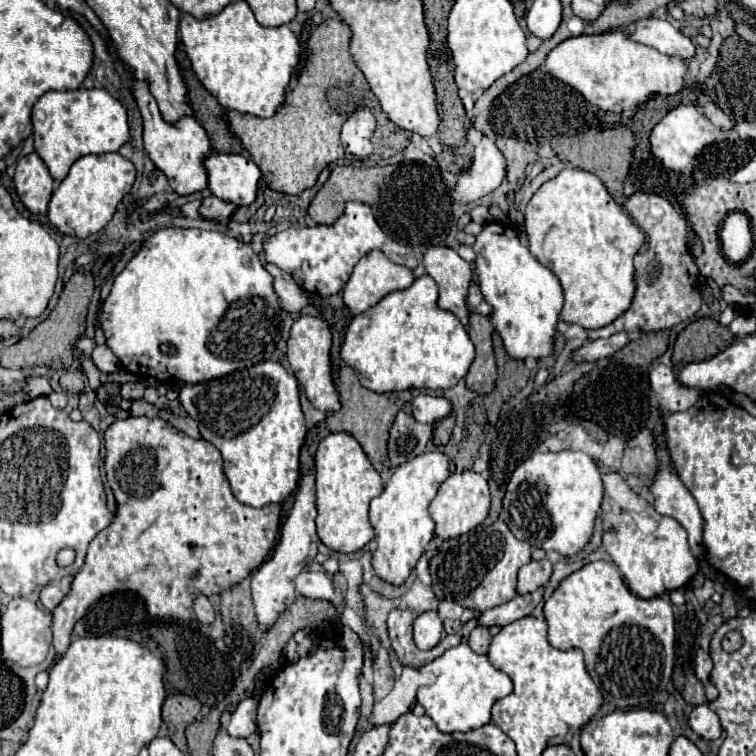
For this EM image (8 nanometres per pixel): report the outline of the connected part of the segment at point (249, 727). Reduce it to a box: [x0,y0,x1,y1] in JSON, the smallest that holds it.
[227,698,257,738]

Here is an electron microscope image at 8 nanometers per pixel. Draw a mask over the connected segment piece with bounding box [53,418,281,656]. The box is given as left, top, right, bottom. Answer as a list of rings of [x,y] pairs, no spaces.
[[[161,418],[115,420],[105,430],[105,450],[105,474],[117,500],[117,512],[111,526],[101,530],[89,544],[85,562],[73,576],[69,594],[53,610],[53,646],[59,656],[71,644],[75,622],[105,594],[135,592],[143,598],[149,616],[195,620],[195,594],[211,598],[245,580],[269,556],[279,536],[281,504],[253,508],[235,500],[223,474],[221,452],[205,440],[189,438]]]

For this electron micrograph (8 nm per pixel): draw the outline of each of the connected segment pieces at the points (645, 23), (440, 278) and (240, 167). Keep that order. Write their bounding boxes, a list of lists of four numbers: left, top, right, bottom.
[[633,16,697,62],[423,246,471,324],[203,154,261,206]]

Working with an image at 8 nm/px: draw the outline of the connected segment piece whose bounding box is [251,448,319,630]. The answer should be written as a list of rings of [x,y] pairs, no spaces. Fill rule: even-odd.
[[[307,448],[301,450],[301,470],[303,478],[299,482],[299,492],[295,504],[281,528],[281,540],[273,550],[271,558],[265,560],[253,574],[251,574],[251,592],[255,604],[255,616],[261,630],[269,630],[275,620],[293,604],[295,600],[295,578],[297,574],[317,556],[317,532],[315,532],[315,472],[313,472],[313,458],[309,456]]]

